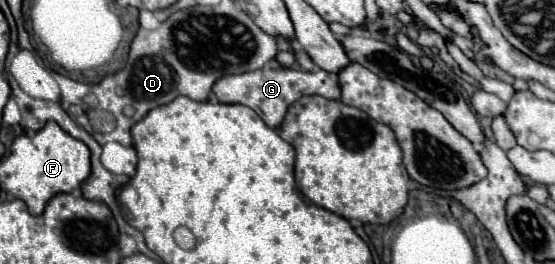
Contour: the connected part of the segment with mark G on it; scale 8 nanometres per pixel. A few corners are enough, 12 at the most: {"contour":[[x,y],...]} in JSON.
{"contour":[[256,69],[222,75],[214,95],[278,129],[302,95],[340,99],[328,71]]}

